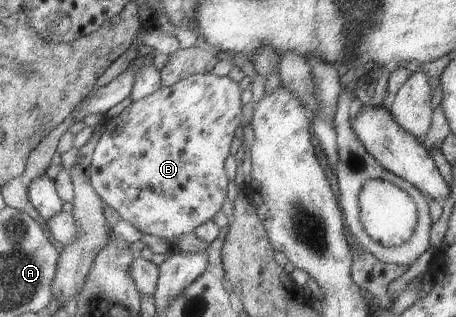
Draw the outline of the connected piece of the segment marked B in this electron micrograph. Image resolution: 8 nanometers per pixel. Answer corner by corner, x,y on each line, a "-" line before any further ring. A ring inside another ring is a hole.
212,72
207,74
194,74
183,77
183,80
176,82
168,87
161,87
141,100
133,101
119,115
107,118
104,122
105,130
101,134
99,142
92,154
91,166
89,169
89,178
91,186
95,192
106,202
111,208
117,211
119,216
125,222
129,222
133,227
137,228
143,235
155,235
159,238
176,240
180,236
188,232
194,232
200,224
211,221
213,216
221,210
221,206
227,200
227,183
229,177
225,170
225,160
231,154
230,146
235,138
235,132
242,122
242,90
239,83
233,81
228,76
217,76

